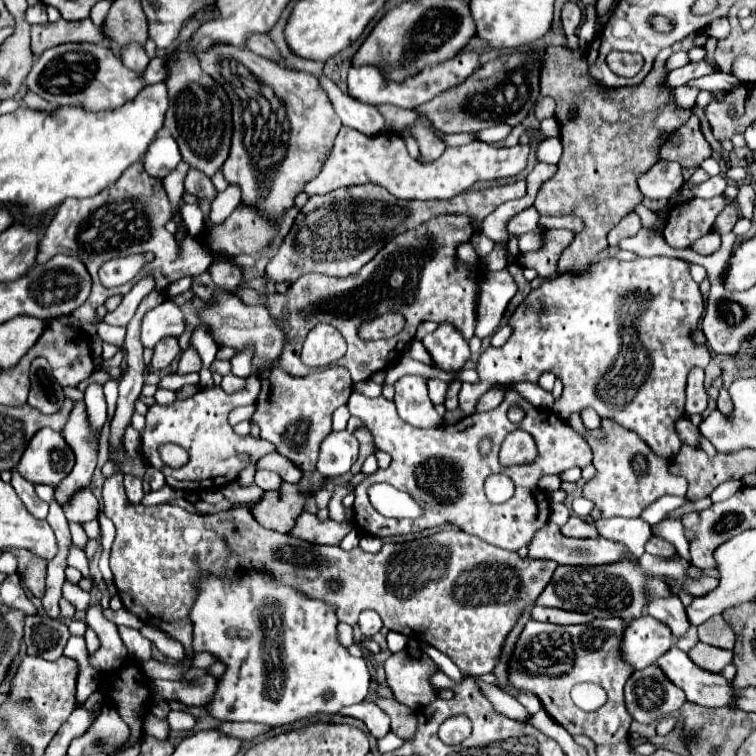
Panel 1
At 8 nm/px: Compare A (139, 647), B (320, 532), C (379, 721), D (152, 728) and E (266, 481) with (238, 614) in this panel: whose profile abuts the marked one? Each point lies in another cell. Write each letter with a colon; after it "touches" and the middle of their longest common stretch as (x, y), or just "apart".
A: apart
B: apart
C: touches (352, 703)
D: apart
E: apart

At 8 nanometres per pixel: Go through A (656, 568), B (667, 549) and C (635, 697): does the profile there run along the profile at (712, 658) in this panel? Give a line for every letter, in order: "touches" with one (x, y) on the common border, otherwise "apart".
A: apart
B: apart
C: apart

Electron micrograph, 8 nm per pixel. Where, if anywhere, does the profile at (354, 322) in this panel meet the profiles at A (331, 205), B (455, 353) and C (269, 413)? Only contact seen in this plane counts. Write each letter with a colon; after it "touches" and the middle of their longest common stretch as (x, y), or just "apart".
A: touches (386, 245)
B: touches (456, 330)
C: touches (290, 373)

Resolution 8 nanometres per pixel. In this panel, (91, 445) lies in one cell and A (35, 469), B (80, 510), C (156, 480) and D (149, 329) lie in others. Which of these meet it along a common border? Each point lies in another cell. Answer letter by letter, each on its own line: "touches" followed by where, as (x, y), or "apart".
A: touches (74, 457)
B: touches (74, 493)
C: apart
D: apart

